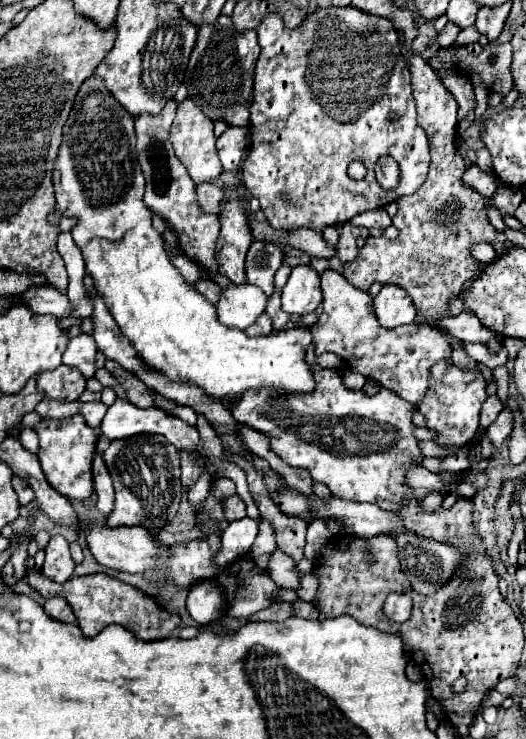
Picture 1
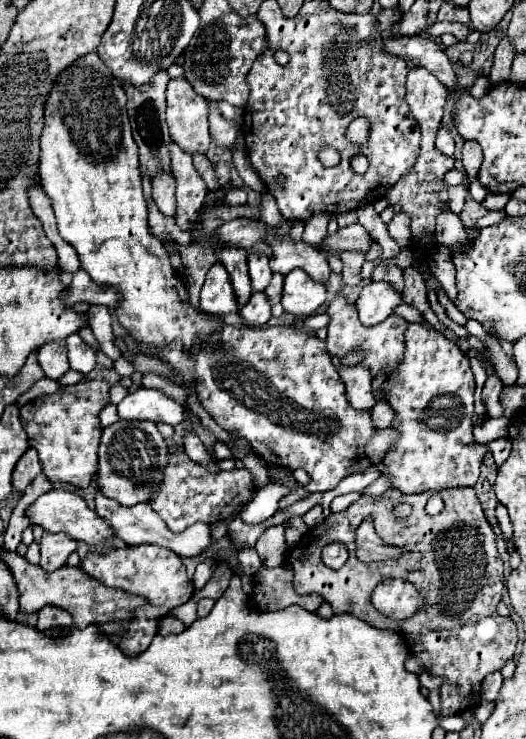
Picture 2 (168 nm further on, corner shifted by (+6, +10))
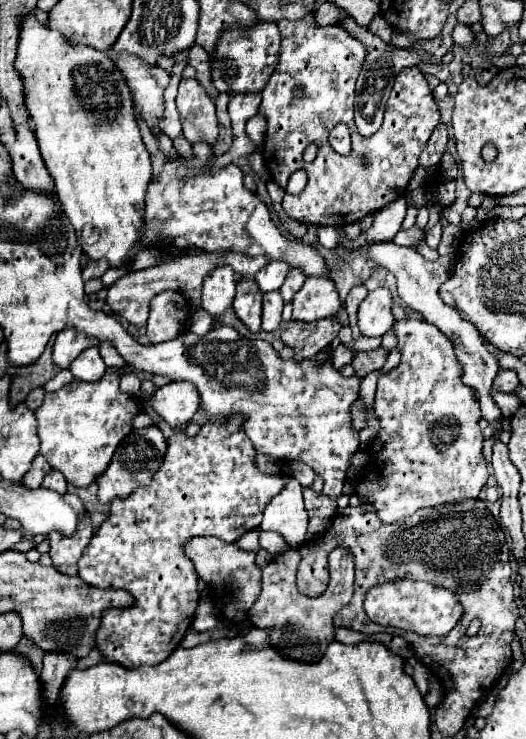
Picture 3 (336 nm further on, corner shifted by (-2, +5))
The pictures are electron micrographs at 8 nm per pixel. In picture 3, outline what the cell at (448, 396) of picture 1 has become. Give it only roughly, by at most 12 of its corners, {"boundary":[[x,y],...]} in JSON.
{"boundary":[[398,321],[356,485],[382,523],[488,481],[454,345]]}

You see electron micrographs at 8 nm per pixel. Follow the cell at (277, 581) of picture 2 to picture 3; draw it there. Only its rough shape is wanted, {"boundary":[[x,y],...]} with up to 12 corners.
{"boundary":[[300,553],[262,569],[248,615],[286,659],[318,663],[334,641],[332,617],[350,601],[304,597]]}

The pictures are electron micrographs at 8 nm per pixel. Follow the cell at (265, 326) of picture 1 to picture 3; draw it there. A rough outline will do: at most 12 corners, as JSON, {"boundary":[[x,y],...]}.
{"boundary":[[280,291],[264,293],[262,329],[274,331],[282,321]]}

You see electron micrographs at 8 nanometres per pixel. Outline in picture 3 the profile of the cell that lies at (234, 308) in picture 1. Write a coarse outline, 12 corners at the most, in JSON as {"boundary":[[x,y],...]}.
{"boundary":[[216,267],[202,283],[202,309],[222,315],[234,299],[236,275]]}

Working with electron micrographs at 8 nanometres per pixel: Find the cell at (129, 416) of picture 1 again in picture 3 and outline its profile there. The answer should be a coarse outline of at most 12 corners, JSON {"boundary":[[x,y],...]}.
{"boundary":[[188,381],[160,387],[148,403],[172,427],[184,427],[200,409]]}

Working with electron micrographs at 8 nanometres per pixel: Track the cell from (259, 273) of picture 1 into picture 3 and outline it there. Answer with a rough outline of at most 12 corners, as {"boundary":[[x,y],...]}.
{"boundary":[[272,261],[254,279],[260,291],[280,289],[290,273],[286,261]]}

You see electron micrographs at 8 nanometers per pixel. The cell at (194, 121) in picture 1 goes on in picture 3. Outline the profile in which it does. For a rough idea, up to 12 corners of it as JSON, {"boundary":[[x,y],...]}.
{"boundary":[[182,79],[176,107],[190,143],[216,143],[218,119],[206,89]]}

